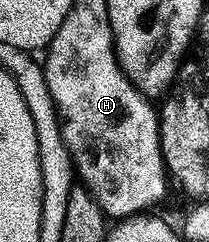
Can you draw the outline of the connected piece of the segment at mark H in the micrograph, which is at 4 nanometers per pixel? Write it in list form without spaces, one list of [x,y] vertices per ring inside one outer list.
[[[64,19],[54,37],[43,52],[42,66],[46,79],[46,89],[55,107],[64,107],[72,119],[88,123],[100,139],[108,139],[116,147],[116,159],[112,159],[112,175],[116,175],[116,191],[112,191],[112,207],[104,212],[105,216],[119,221],[130,215],[147,212],[164,195],[170,184],[164,165],[164,154],[160,151],[160,120],[158,111],[149,100],[144,98],[132,82],[125,77],[120,63],[116,59],[116,47],[112,44],[112,35],[82,35],[71,32],[69,21]]]

